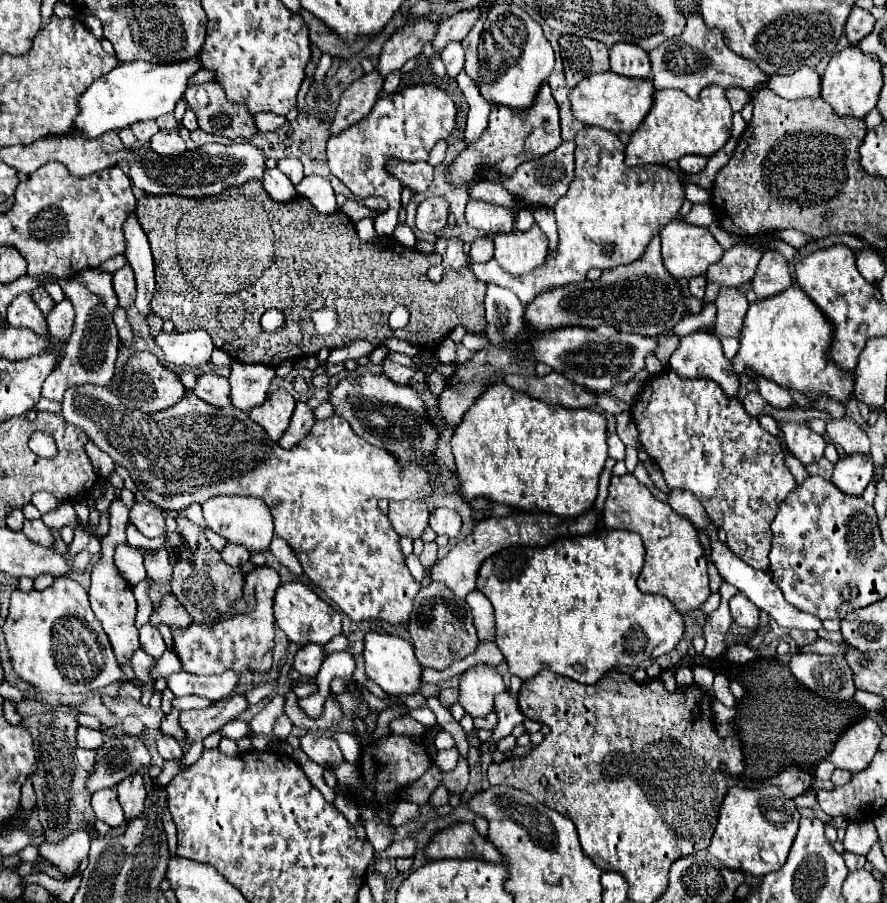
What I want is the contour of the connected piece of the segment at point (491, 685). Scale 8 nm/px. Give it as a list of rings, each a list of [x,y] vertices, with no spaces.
[[[475,664],[461,676],[459,704],[471,716],[487,716],[493,712],[495,696],[503,692],[509,692],[503,676],[489,664]]]

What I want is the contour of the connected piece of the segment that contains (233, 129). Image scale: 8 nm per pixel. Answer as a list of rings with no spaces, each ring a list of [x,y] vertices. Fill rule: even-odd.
[[[207,82],[199,86],[189,86],[185,92],[185,100],[195,112],[199,128],[203,132],[225,136],[229,140],[253,136],[251,114],[245,112],[241,104],[229,104],[219,84]]]

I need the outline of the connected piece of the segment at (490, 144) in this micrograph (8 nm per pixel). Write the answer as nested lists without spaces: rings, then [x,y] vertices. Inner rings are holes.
[[[545,82],[541,84],[533,104],[525,110],[515,110],[509,106],[497,106],[495,110],[491,110],[489,116],[489,126],[483,132],[483,136],[473,142],[467,144],[465,150],[461,152],[461,156],[455,160],[455,164],[449,168],[449,178],[451,184],[473,184],[479,176],[479,172],[483,172],[485,168],[497,168],[501,174],[513,174],[515,168],[521,162],[539,158],[547,152],[553,152],[559,144],[561,144],[561,124],[559,124],[559,106],[551,94],[551,86]]]

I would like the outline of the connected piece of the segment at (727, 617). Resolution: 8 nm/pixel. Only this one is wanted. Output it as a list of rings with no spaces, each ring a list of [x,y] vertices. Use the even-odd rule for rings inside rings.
[[[721,582],[719,594],[721,594],[721,604],[719,610],[715,610],[713,614],[709,614],[703,632],[705,632],[705,658],[715,659],[720,657],[723,649],[726,647],[726,637],[730,631],[733,618],[729,609],[729,600],[731,596],[735,596],[739,590],[733,588],[727,582]]]

